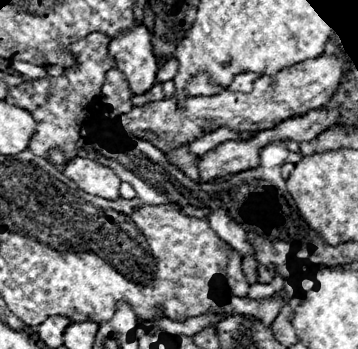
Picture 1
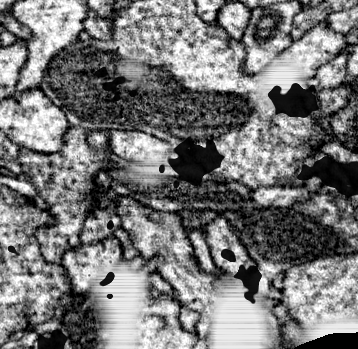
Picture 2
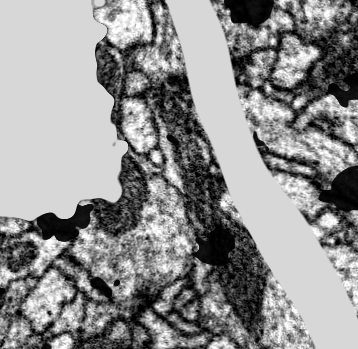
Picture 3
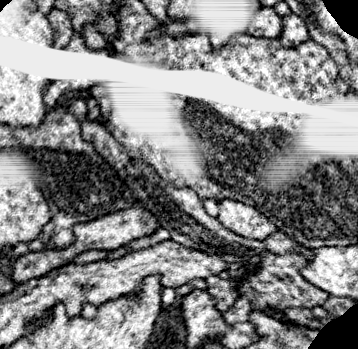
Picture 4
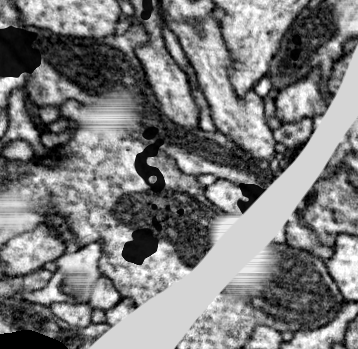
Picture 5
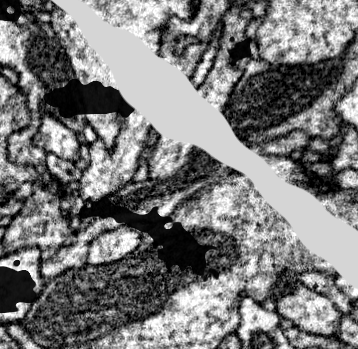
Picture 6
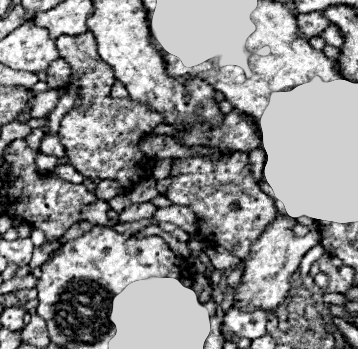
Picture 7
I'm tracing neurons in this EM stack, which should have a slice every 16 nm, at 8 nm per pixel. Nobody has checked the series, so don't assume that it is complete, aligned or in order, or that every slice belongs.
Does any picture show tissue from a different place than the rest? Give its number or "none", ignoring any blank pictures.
7

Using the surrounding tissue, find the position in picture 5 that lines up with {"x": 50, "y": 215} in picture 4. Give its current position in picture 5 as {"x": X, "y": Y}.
{"x": 110, "y": 35}

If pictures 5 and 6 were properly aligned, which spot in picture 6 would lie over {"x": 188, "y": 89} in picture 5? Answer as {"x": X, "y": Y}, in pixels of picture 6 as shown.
{"x": 158, "y": 144}

